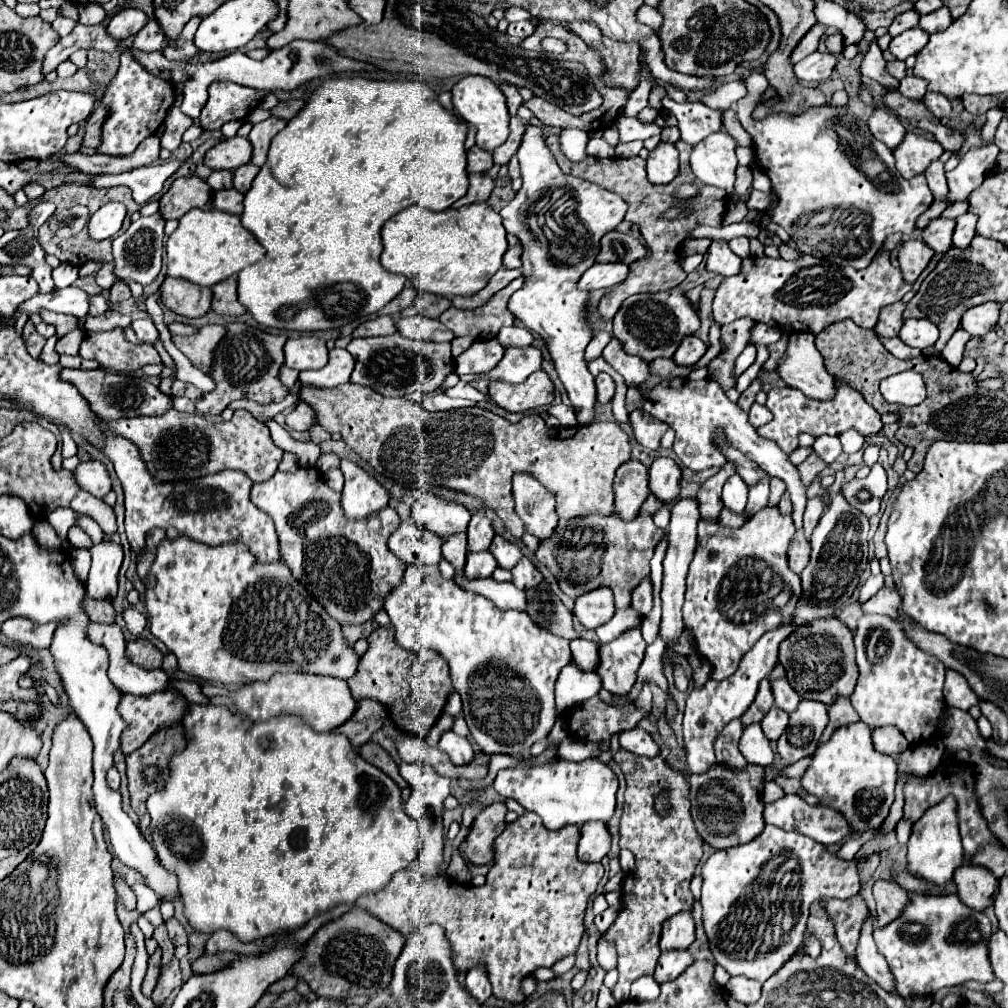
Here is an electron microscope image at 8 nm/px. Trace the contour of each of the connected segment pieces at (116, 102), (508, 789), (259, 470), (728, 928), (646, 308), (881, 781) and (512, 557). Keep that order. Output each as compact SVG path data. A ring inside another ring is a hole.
M122 54L120 56L120 68L114 80L108 84L102 96L102 106L108 110L108 116L102 126L100 134L100 146L96 152L110 154L110 156L126 156L136 150L136 146L154 134L160 124L164 122L168 110L174 106L174 84L166 82L164 78L154 78L154 74L146 74L144 66L138 66L138 60L134 54Z
M556 758L550 764L520 764L516 768L500 770L494 778L496 792L504 798L518 800L526 810L536 812L542 818L542 824L550 830L558 830L568 824L582 826L590 820L608 822L614 816L618 776L608 764L598 758L586 758L582 762Z
M170 410L164 416L138 416L138 418L120 418L114 422L102 422L104 430L130 438L142 452L144 462L150 472L162 480L194 480L204 474L220 470L242 470L254 482L270 480L284 456L268 432L268 426L256 420L248 410L236 410L230 422L218 422L202 418L200 414L186 414Z
M766 826L764 832L760 836L756 836L752 842L748 844L740 844L736 848L726 848L726 850L716 850L702 866L702 878L704 878L704 884L702 884L702 896L700 896L700 904L702 904L702 920L704 920L704 930L706 930L706 936L708 936L708 942L710 942L710 950L714 954L714 960L716 964L720 964L730 976L746 976L746 978L754 978L758 982L764 982L768 980L796 950L798 946L804 946L804 952L810 954L812 958L818 958L820 956L820 942L816 938L804 938L804 932L806 932L806 918L808 918L808 912L810 912L810 906L814 900L822 898L822 896L828 896L828 898L850 898L854 896L858 890L860 890L860 880L858 880L858 872L856 872L856 862L854 860L840 860L836 858L834 854L830 854L826 850L824 844L818 844L814 842L812 838L808 836L802 836L798 832L784 832L782 828L774 828L774 826Z
M680 288L630 296L614 316L614 336L622 342L628 354L634 354L646 362L652 362L654 358L672 358L682 338L694 334L698 328L700 318Z
M864 722L838 728L828 742L816 748L810 768L802 776L802 788L818 798L822 806L838 810L852 828L852 834L876 830L894 802L898 762L894 756L880 754L872 746L872 728Z
M500 534L494 536L492 546L490 546L490 552L494 554L498 566L502 566L502 568L514 568L514 566L518 564L518 560L522 558L522 550L520 550L516 544L508 542L508 540L506 540L504 536L500 536Z

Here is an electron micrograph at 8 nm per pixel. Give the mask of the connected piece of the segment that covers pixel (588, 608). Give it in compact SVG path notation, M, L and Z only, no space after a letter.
M602 586L598 590L590 590L576 598L574 602L574 616L586 626L586 628L598 628L606 624L614 616L614 596L612 590Z

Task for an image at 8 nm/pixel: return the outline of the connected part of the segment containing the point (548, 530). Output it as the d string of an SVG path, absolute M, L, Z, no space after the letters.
M516 474L514 500L516 514L522 518L526 532L538 536L540 540L546 540L558 524L558 516L554 510L554 494L550 494L534 476Z

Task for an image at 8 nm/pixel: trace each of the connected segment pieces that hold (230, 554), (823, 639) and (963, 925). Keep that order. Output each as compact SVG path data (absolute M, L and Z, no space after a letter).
M178 536L178 540L162 540L158 546L156 560L150 568L150 580L152 584L148 588L154 588L146 596L150 630L176 654L180 670L190 676L230 686L256 680L264 682L276 672L308 672L342 680L356 674L358 656L344 642L340 624L326 614L298 580L292 578L284 562L260 564L240 542L208 546Z
M822 618L798 626L780 644L780 664L786 670L790 686L800 698L818 700L826 706L834 704L838 696L850 696L858 680L858 666L854 658L854 636L850 628L838 618Z
M912 894L912 902L898 920L874 930L874 942L878 952L888 960L888 966L896 978L898 994L908 998L914 994L934 996L940 988L958 986L966 980L992 982L994 972L990 968L988 950L990 934L990 920L982 912L974 912L964 906L956 894Z

